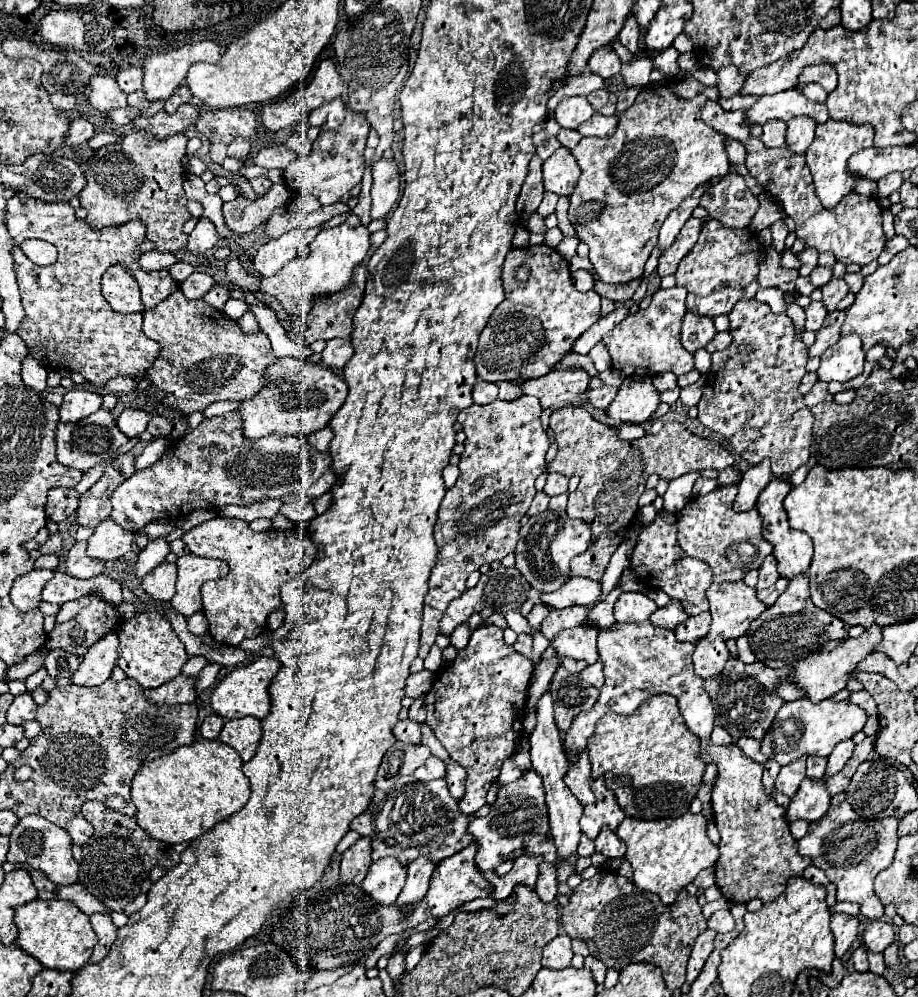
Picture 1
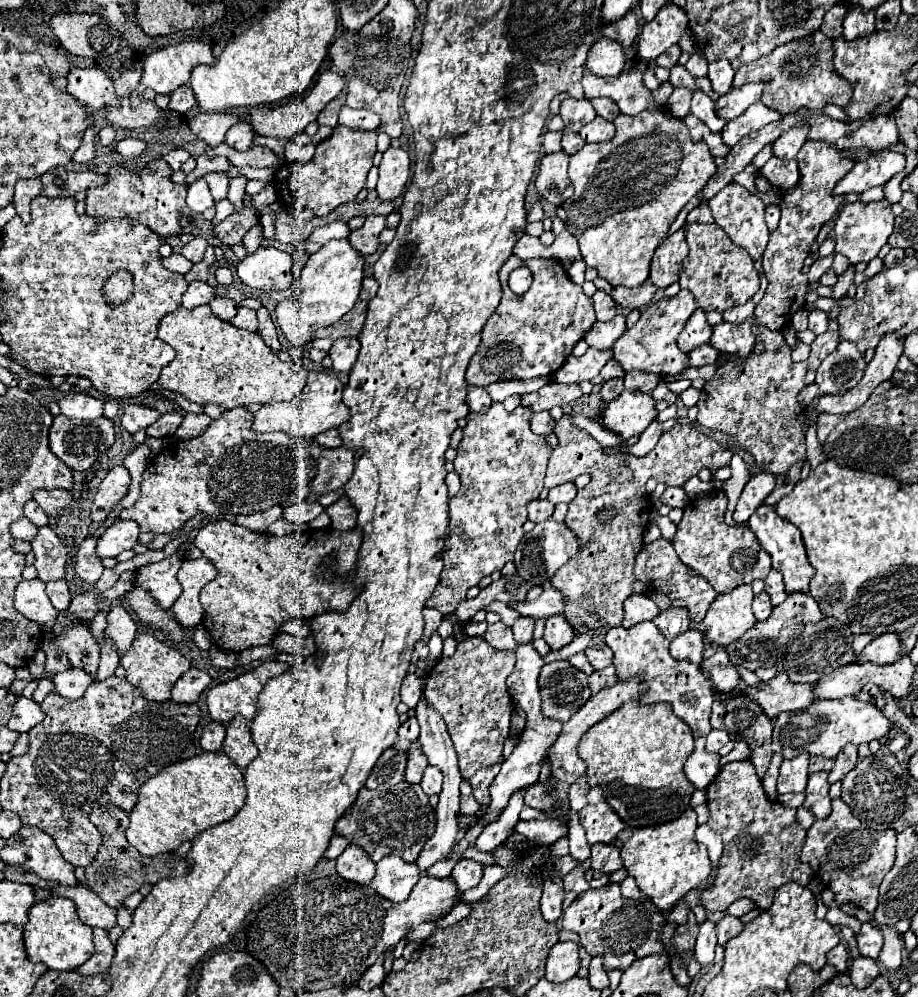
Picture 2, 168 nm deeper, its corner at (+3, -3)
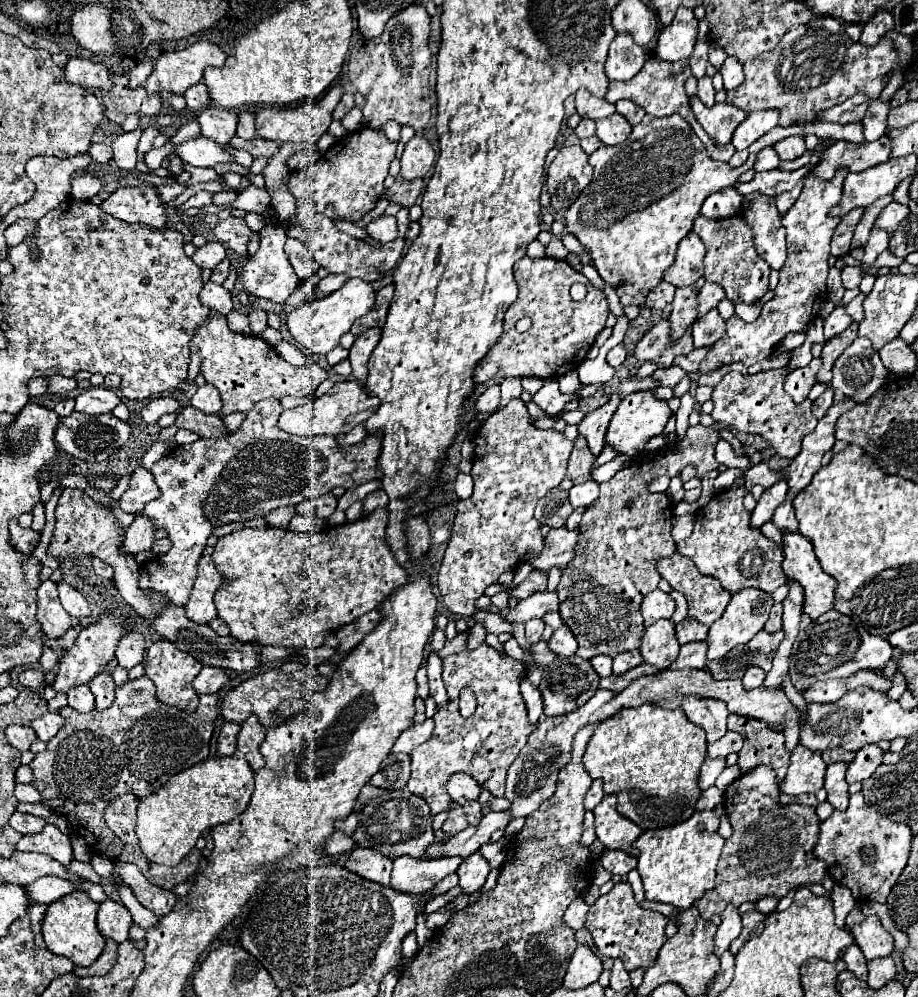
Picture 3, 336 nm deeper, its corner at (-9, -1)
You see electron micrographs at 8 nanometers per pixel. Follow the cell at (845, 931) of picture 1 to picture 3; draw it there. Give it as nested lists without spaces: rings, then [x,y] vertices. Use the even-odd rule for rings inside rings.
[[[852,943],[850,947],[846,947],[846,949],[842,951],[842,961],[848,965],[848,971],[852,971],[858,979],[866,981],[866,975],[868,975],[866,959],[864,959],[864,955],[862,955],[862,951],[860,951],[858,945]]]

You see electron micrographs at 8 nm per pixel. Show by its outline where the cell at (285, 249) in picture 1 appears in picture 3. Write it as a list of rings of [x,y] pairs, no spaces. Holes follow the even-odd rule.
[[[266,225],[260,231],[260,249],[256,255],[250,257],[250,261],[242,269],[242,283],[244,289],[262,299],[270,299],[274,303],[284,303],[288,295],[298,287],[298,277],[284,253],[284,241],[286,241],[286,231],[282,225]]]

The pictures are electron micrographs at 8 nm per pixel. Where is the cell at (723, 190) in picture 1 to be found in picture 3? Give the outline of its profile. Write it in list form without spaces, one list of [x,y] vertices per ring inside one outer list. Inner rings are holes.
[[[752,193],[744,199],[742,213],[752,227],[758,255],[770,265],[770,269],[780,271],[786,261],[786,229],[780,221],[774,199]]]

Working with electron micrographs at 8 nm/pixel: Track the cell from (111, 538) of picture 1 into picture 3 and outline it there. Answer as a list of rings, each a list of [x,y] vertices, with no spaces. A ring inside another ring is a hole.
[[[136,515],[132,525],[126,529],[126,539],[124,539],[124,549],[132,555],[152,549],[154,545],[154,531],[156,527],[152,525],[152,521],[144,515]]]

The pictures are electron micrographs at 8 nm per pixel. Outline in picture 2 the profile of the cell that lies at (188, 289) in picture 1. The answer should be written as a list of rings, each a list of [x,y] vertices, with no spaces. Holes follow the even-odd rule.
[[[192,281],[188,285],[184,297],[182,297],[182,307],[194,309],[198,305],[208,303],[212,297],[214,297],[214,289],[208,283],[204,283],[204,281]]]

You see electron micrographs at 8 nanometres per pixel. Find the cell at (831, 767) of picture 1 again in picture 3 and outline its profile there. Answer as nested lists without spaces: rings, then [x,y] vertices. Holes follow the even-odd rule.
[[[876,745],[862,747],[856,753],[856,759],[848,765],[846,781],[856,783],[856,781],[864,781],[864,779],[872,777],[872,773],[878,769],[878,765],[882,765],[882,755],[884,755],[884,751],[878,749]]]

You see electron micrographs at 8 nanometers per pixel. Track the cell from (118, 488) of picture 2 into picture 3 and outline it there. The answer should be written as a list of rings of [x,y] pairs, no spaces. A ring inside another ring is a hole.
[[[138,467],[132,473],[132,481],[130,487],[126,489],[126,493],[122,495],[122,499],[118,501],[118,507],[126,513],[132,515],[140,515],[144,511],[144,505],[148,501],[154,501],[154,497],[160,497],[160,489],[154,483],[154,477],[148,469]]]

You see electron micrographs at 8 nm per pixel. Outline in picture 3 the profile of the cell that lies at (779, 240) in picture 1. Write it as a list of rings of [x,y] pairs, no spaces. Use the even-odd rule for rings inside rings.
[[[840,169],[832,181],[822,181],[810,173],[802,179],[804,189],[798,201],[782,217],[782,225],[786,227],[788,259],[786,265],[780,269],[780,283],[774,291],[774,297],[762,307],[762,313],[754,323],[744,323],[736,315],[726,321],[726,335],[710,347],[710,353],[700,363],[700,373],[710,373],[736,361],[744,365],[754,365],[766,359],[788,333],[804,333],[808,323],[816,319],[818,309],[826,299],[830,239],[836,225],[840,223],[838,217],[828,217],[828,211],[842,197],[842,181],[846,175],[848,171]]]

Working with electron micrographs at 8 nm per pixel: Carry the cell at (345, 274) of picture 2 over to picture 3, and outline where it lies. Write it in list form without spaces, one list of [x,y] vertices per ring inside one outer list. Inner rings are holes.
[[[350,279],[342,289],[334,291],[330,297],[324,297],[314,303],[306,303],[304,307],[292,309],[286,319],[288,331],[298,345],[306,347],[308,351],[316,355],[326,355],[340,343],[340,337],[350,331],[352,323],[372,309],[372,305],[374,305],[372,285],[360,279]]]

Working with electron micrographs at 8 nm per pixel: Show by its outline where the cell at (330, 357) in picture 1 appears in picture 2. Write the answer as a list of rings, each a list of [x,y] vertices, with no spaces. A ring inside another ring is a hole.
[[[336,339],[332,349],[330,349],[330,359],[332,359],[332,369],[338,373],[348,373],[350,367],[354,365],[356,357],[360,351],[360,343],[358,339]]]

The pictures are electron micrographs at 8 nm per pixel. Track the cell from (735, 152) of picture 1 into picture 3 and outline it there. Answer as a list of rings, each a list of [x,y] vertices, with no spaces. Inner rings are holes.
[[[652,57],[652,59],[646,61],[646,65],[640,69],[640,73],[634,75],[632,79],[628,79],[628,81],[610,81],[610,87],[608,87],[608,93],[606,93],[606,101],[616,103],[616,101],[620,101],[620,99],[630,99],[630,101],[642,105],[642,109],[644,109],[648,115],[652,115],[652,117],[668,117],[668,115],[674,115],[674,113],[682,115],[682,117],[692,125],[692,129],[696,131],[696,135],[704,141],[704,145],[706,145],[706,149],[708,149],[708,155],[710,155],[712,159],[716,159],[716,161],[728,163],[730,157],[736,153],[736,149],[734,149],[732,145],[716,147],[716,145],[708,139],[708,135],[704,133],[704,129],[700,127],[700,123],[692,117],[690,101],[688,101],[686,91],[684,91],[684,83],[686,83],[688,77],[692,77],[692,71],[690,71],[688,61],[674,61],[674,63],[670,63],[670,61],[660,59],[660,57]]]

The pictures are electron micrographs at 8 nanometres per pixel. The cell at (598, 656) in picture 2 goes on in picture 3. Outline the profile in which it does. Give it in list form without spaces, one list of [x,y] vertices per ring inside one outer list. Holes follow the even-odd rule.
[[[628,651],[628,653],[620,653],[616,659],[614,659],[614,675],[620,675],[620,673],[626,673],[628,669],[640,665],[644,659],[640,657],[640,651]]]

